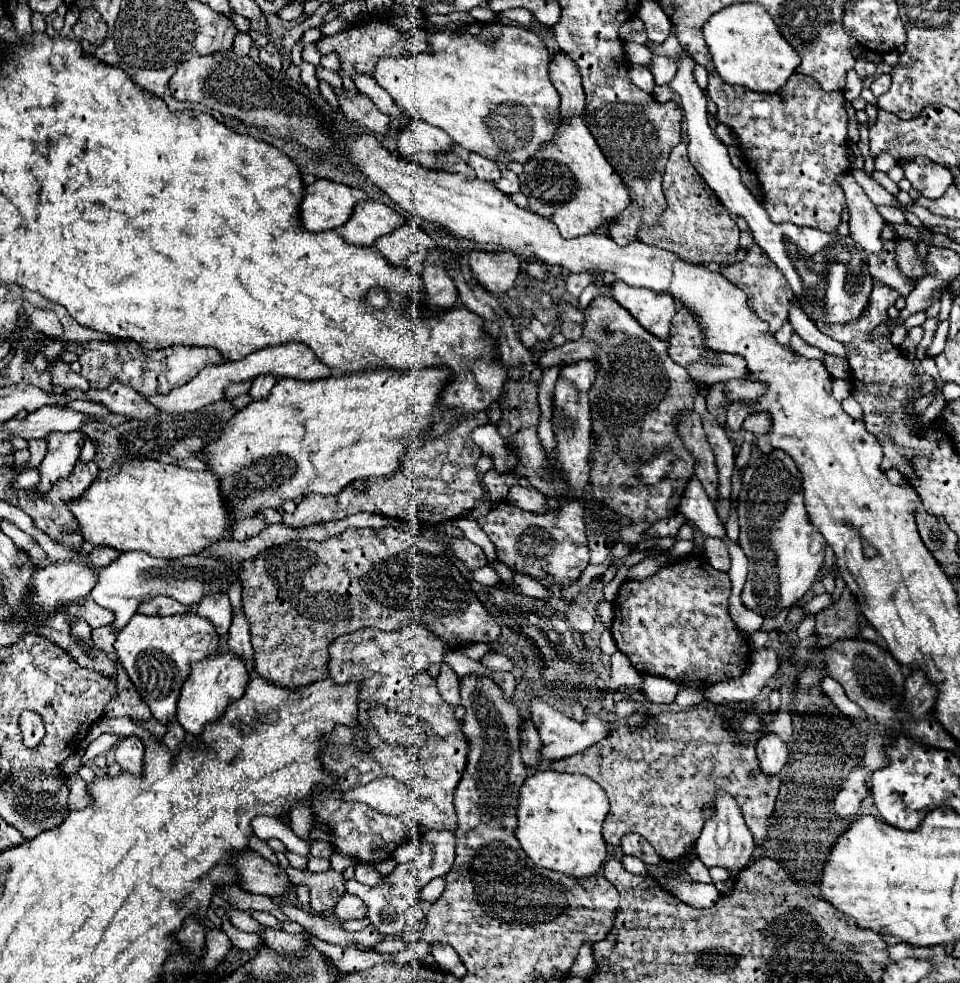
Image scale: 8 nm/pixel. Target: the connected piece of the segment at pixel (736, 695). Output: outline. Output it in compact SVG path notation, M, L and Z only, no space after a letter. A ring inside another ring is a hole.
M763 647L750 655L750 661L744 673L736 679L728 679L706 689L704 697L716 705L752 701L768 685L768 681L778 671L777 654L770 648Z

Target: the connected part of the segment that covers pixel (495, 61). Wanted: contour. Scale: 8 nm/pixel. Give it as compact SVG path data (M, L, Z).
M492 21L492 23L470 23L470 25L462 25L458 27L456 31L450 31L448 27L440 27L438 31L430 29L430 37L428 37L428 45L430 45L430 51L426 53L414 53L414 55L408 55L408 57L384 57L376 63L374 67L374 81L394 99L394 103L400 107L400 111L406 115L406 117L412 117L412 119L422 119L434 127L440 127L444 129L450 139L454 143L458 143L460 147L472 151L472 153L478 153L490 161L496 161L496 163L510 163L510 161L518 161L518 163L526 163L528 157L532 157L538 147L546 141L552 139L554 135L554 125L548 121L548 115L556 115L558 109L560 109L560 95L556 91L556 87L552 85L552 81L548 79L548 63L550 63L550 55L546 51L546 45L544 41L532 31L532 29L526 29L526 27L516 27L516 25L502 25L500 21Z

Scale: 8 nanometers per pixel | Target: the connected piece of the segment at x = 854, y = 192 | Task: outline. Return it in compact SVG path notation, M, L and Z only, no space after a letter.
M852 173L840 175L838 185L846 195L846 205L850 211L850 237L864 247L868 253L882 253L880 233L884 227L884 219L876 211L876 205L868 199L864 189L856 183Z

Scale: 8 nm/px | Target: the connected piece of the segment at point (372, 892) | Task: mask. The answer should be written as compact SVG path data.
M426 831L424 839L422 839L422 851L420 855L412 861L412 863L404 863L398 865L390 875L386 875L384 883L378 887L368 887L358 883L356 879L348 879L346 881L346 893L360 897L366 907L368 907L368 918L372 921L372 925L378 927L380 933L390 935L390 933L398 933L404 927L404 919L406 919L406 911L414 905L420 903L420 889L434 877L444 875L446 871L450 871L452 863L454 863L454 831Z

